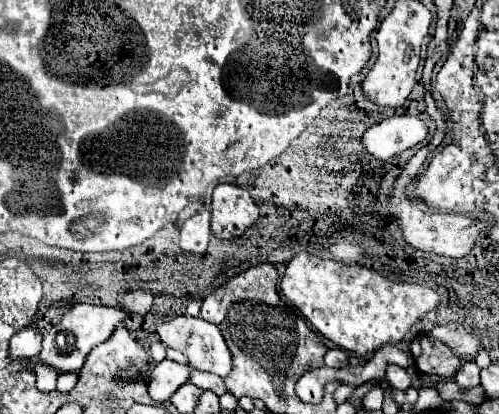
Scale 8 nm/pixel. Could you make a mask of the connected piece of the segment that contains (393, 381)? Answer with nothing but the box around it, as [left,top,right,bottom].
[385,365,411,391]

